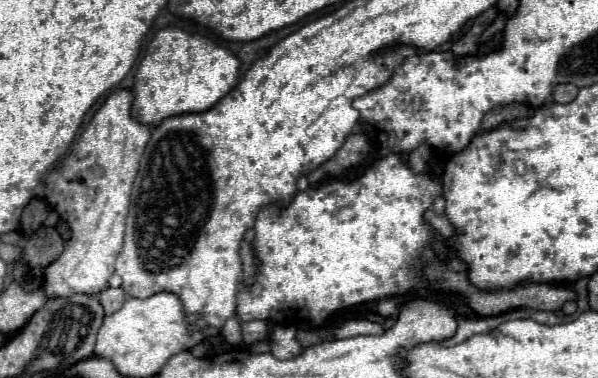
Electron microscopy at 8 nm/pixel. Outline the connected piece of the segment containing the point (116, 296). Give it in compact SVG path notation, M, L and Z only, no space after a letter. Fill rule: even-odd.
M108 288L98 298L100 298L102 306L104 306L104 312L112 314L112 312L120 310L122 304L124 304L124 290L122 288Z

